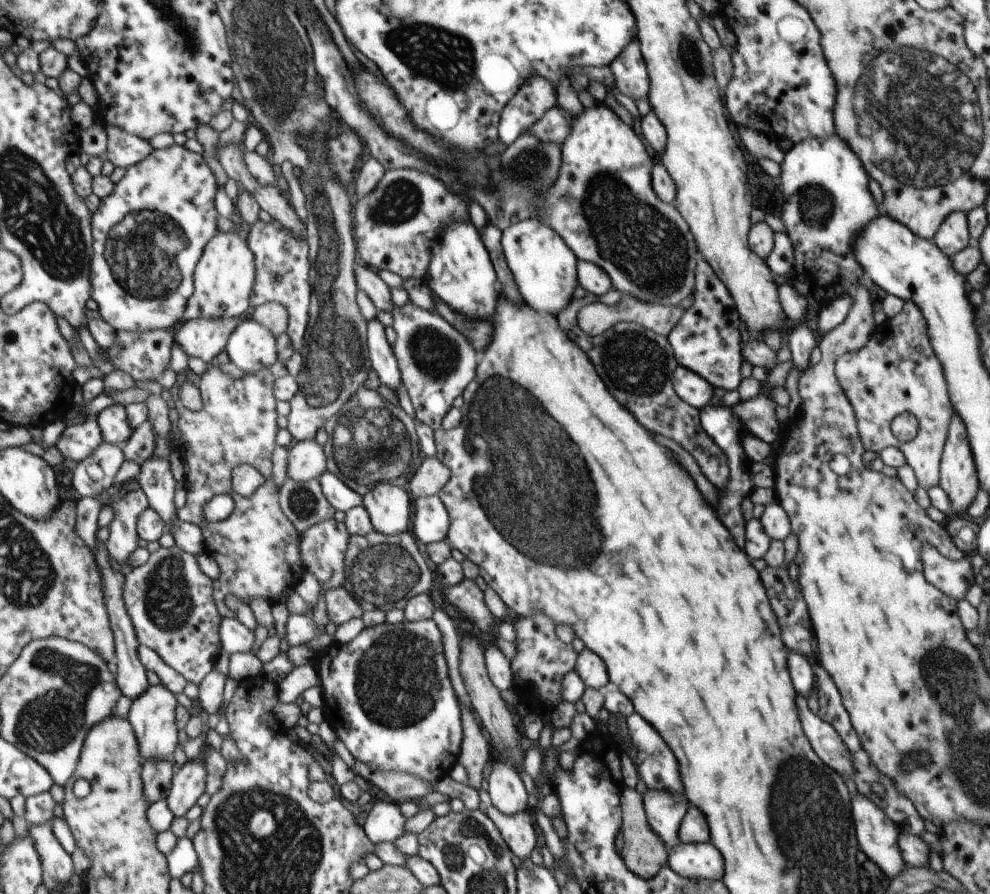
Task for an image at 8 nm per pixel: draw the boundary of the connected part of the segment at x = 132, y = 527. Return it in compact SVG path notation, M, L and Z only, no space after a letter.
M142 488L118 498L111 506L116 510L116 520L109 526L112 532L107 542L112 557L127 572L132 568L132 556L140 550L140 517L152 506L147 492Z

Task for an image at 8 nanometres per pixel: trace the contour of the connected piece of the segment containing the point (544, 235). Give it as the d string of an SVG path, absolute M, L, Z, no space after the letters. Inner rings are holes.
M536 219L513 223L502 232L502 250L522 298L528 300L532 308L540 308L540 312L550 314L568 308L579 287L579 259L555 229Z

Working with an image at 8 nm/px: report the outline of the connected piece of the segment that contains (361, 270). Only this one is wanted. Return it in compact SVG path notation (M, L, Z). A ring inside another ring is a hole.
M362 264L356 265L356 282L358 282L358 288L368 294L368 298L376 306L377 312L394 312L397 305L392 300L390 286L371 267L362 266Z

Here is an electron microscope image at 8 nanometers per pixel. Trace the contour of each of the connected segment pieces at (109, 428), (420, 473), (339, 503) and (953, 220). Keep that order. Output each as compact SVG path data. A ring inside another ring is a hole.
M119 403L110 406L97 418L102 427L105 442L124 446L135 434L127 406Z
M436 456L426 457L410 480L408 489L412 498L437 495L450 480L450 473L450 468Z
M326 471L320 479L328 500L334 504L337 510L347 513L354 510L356 506L363 506L363 497L337 474Z
M953 212L942 222L940 230L936 232L933 242L947 253L949 257L956 256L968 247L970 240L967 214L964 212Z

